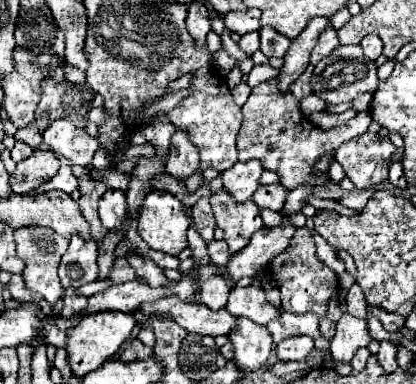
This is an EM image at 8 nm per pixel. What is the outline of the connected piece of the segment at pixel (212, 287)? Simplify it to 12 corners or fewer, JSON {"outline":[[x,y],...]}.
{"outline":[[222,276],[202,284],[202,302],[210,310],[226,306],[230,290]]}

